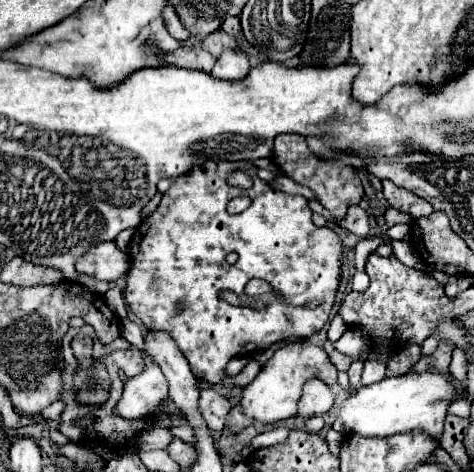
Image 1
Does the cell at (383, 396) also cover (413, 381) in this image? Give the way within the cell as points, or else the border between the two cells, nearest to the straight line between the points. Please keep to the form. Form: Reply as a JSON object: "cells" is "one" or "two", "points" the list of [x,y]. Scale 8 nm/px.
{"cells":"one","points":[[398,396]]}

